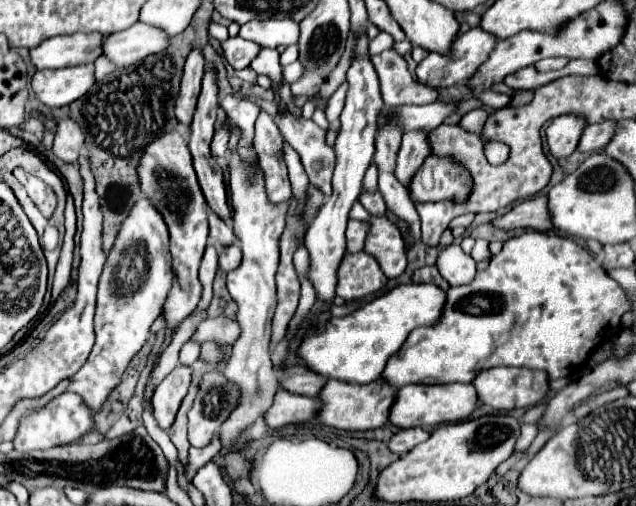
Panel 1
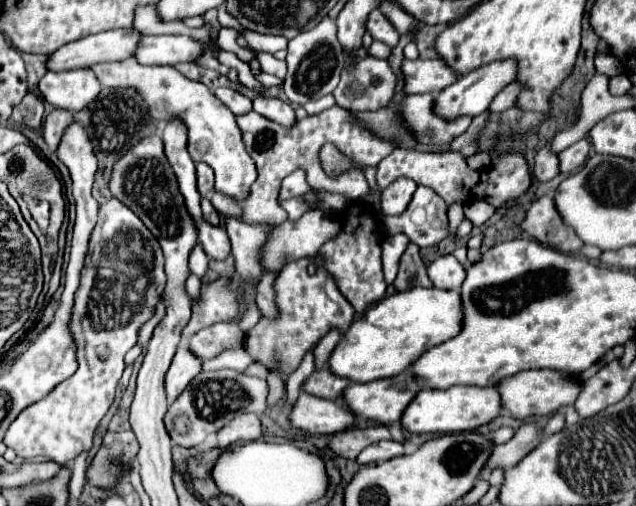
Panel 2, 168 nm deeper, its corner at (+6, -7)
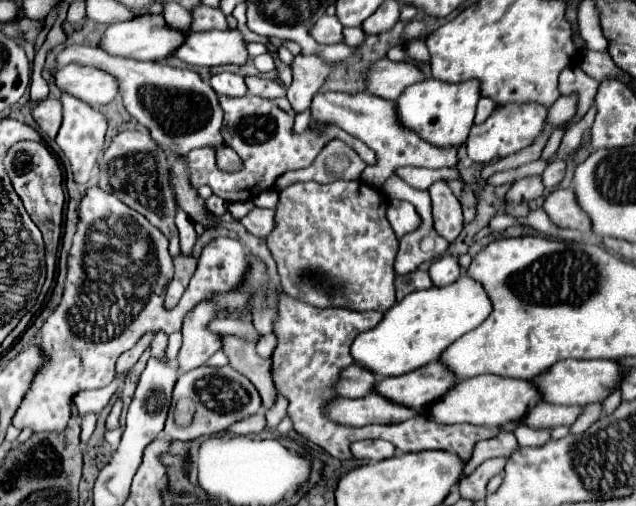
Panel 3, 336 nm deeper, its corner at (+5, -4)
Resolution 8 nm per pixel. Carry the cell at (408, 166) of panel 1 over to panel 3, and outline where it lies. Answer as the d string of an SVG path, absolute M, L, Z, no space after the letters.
M398 198L390 200L386 216L388 216L388 220L390 220L390 224L392 224L392 228L394 228L398 238L402 238L404 234L412 232L420 224L420 218L418 218L414 206L410 202L398 200Z

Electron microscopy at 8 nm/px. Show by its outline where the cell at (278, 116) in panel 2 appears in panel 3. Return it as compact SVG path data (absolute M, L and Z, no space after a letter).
M246 76L246 86L248 86L248 92L258 96L258 98L276 100L276 98L286 96L286 88L274 80L264 80L258 76Z

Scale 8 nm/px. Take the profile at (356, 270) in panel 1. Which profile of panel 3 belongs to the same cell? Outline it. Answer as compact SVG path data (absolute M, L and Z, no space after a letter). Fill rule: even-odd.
M362 180L332 184L298 182L280 190L276 228L266 244L278 264L282 288L312 306L388 310L394 302L394 256L398 238L386 220L386 196ZM342 296L348 304L334 304Z

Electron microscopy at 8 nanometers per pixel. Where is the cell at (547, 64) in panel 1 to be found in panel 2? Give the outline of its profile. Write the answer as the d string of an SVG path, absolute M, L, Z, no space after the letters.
M511 83L507 85L505 89L501 89L495 99L491 101L489 105L489 111L491 113L501 113L501 111L507 111L513 107L513 99L517 99L517 83Z

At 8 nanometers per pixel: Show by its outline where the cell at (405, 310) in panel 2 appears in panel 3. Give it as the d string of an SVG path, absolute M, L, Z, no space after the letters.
M460 276L450 286L434 286L430 290L418 290L404 296L404 300L396 302L382 314L380 324L356 336L350 354L354 362L358 362L378 378L400 376L422 368L430 360L436 360L440 352L456 338L480 326L490 312L490 298L482 290L482 286L468 276Z

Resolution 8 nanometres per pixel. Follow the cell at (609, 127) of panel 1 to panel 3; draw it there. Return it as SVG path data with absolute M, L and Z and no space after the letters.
M554 160L552 164L548 164L548 168L542 172L542 182L546 188L554 188L558 186L558 182L564 178L566 172L566 162L564 160Z

